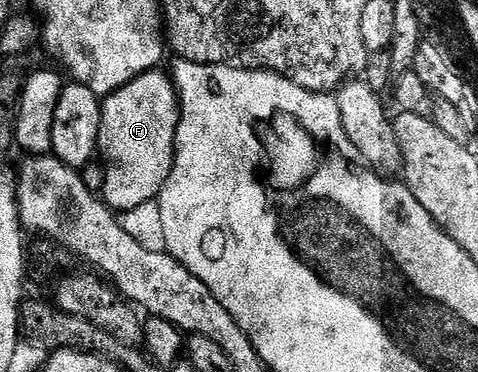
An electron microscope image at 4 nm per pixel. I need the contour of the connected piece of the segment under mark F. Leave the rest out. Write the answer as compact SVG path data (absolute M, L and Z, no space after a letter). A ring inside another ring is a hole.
M146 71L103 99L98 143L99 157L105 158L102 200L113 212L155 203L172 171L180 99L176 83L162 71Z

